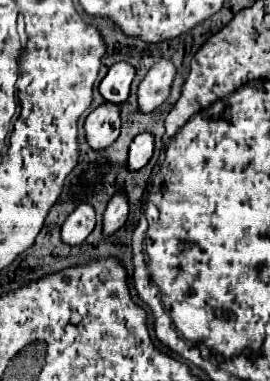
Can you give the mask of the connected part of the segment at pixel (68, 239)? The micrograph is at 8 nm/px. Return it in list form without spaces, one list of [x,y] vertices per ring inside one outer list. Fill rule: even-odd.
[[[90,203],[78,205],[62,225],[62,241],[68,245],[80,245],[96,225],[96,211]]]

